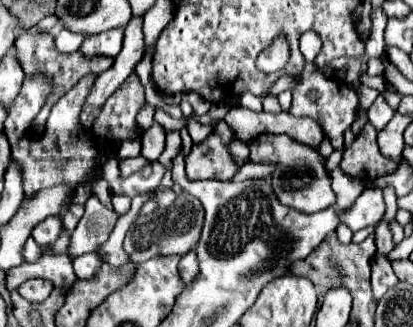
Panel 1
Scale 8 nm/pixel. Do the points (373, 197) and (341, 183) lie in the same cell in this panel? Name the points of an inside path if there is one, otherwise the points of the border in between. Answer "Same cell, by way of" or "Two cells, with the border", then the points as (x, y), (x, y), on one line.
Two cells, with the border (337, 209), (342, 211), (350, 210), (351, 206), (355, 205), (356, 199), (361, 195), (361, 192), (363, 192), (363, 190), (366, 189), (367, 186)

